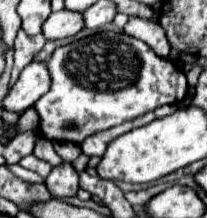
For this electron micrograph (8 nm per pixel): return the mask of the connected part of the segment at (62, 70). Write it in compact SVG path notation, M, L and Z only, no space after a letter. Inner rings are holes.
M98 31L90 37L72 41L64 47L58 47L48 61L52 85L46 95L34 105L40 115L40 133L52 141L72 141L82 143L86 137L140 117L148 111L154 111L166 103L180 103L188 95L186 73L172 63L170 59L158 57L146 43L136 37L126 35L124 31Z

